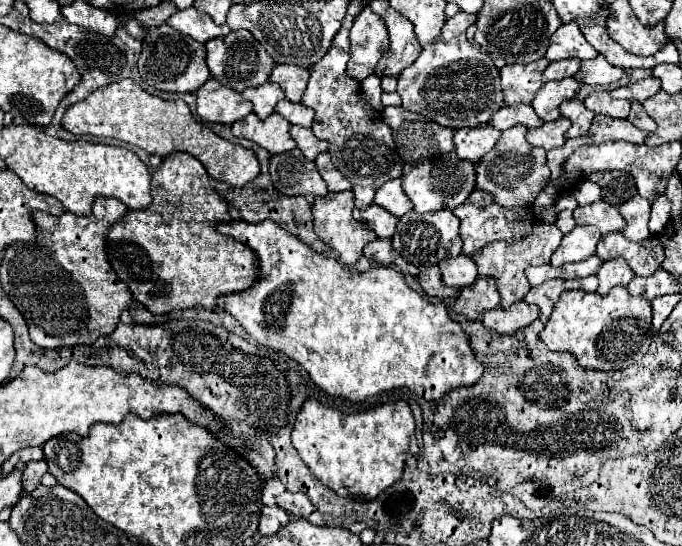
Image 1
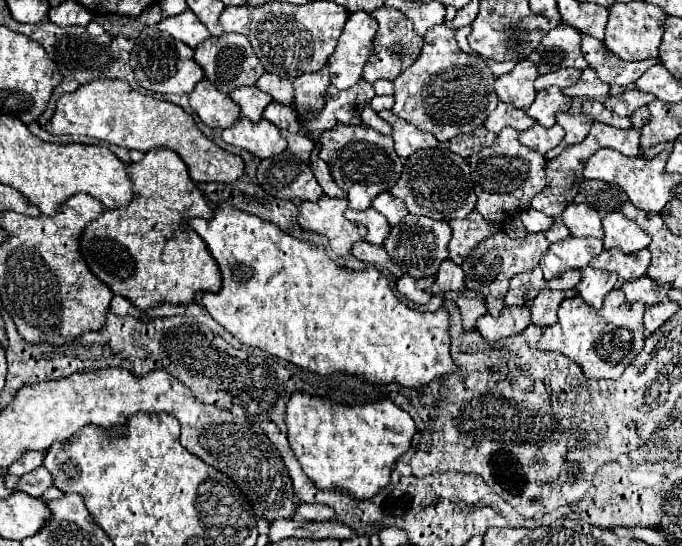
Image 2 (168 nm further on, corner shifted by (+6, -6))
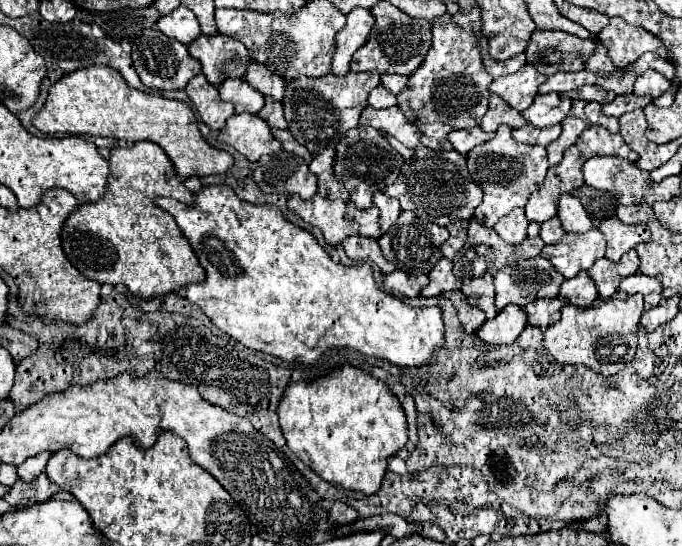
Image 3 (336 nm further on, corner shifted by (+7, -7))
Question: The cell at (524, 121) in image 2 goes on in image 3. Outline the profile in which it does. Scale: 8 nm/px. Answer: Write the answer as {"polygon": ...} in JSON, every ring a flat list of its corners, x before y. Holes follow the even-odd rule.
{"polygon":[[492,94,490,96,490,106,486,110,486,114,482,116,482,122,480,122,480,128,486,130,486,132,494,132,500,124,508,124,510,128,520,128,524,124,528,124,522,114,514,108,510,108,500,96]]}

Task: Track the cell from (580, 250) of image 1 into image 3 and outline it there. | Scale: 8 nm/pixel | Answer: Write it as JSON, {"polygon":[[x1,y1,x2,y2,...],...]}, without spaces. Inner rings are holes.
{"polygon":[[598,228,580,234,564,234,560,242,542,248,542,256,550,260,564,278,574,278,578,272,590,270,590,266,604,258,604,254,606,240]]}

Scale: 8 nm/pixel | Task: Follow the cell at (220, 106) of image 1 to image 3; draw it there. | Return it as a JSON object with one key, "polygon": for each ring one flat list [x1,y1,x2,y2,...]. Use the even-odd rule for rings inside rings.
{"polygon":[[204,74,194,76,188,86,186,86,186,94,190,96,192,104,196,106,202,122,208,128,214,130,222,130,226,120,234,114,234,106,230,106,230,102,222,102,218,88,212,86]]}

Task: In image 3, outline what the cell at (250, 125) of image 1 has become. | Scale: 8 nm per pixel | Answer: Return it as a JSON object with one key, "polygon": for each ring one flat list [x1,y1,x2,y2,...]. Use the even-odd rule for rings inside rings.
{"polygon":[[234,114,226,126,218,132,218,142,232,146,236,152,246,156,250,162,260,160,264,154,276,154,282,146,270,132,270,126,254,114]]}

